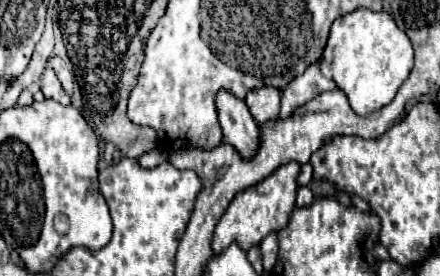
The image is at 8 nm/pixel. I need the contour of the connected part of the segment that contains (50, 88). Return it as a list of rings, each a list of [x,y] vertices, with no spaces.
[[[46,68],[46,70],[44,70],[40,84],[42,84],[42,92],[44,92],[46,98],[56,100],[56,102],[60,102],[62,106],[68,106],[68,104],[70,104],[70,96],[62,90],[62,84],[60,84],[60,80],[56,78],[56,74],[54,74],[52,68]]]

